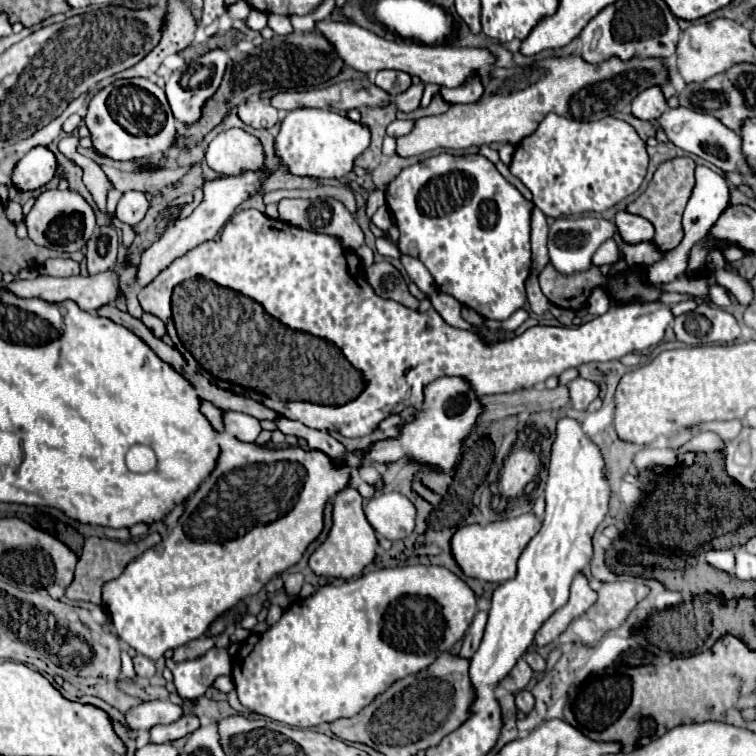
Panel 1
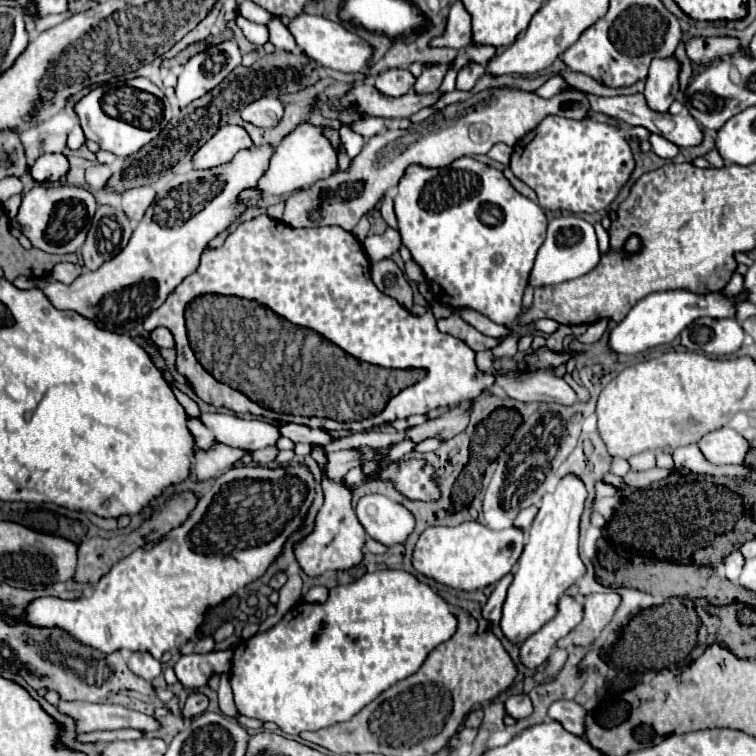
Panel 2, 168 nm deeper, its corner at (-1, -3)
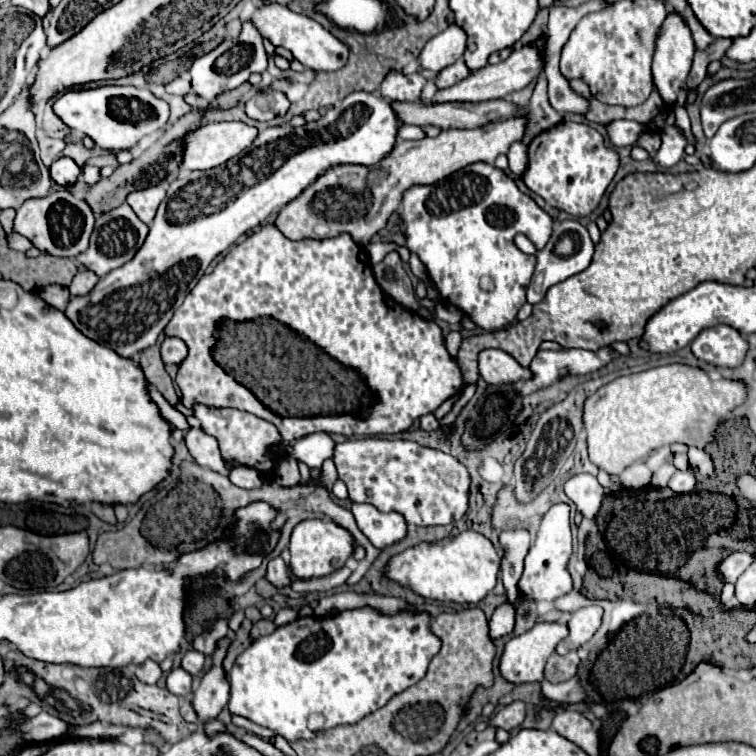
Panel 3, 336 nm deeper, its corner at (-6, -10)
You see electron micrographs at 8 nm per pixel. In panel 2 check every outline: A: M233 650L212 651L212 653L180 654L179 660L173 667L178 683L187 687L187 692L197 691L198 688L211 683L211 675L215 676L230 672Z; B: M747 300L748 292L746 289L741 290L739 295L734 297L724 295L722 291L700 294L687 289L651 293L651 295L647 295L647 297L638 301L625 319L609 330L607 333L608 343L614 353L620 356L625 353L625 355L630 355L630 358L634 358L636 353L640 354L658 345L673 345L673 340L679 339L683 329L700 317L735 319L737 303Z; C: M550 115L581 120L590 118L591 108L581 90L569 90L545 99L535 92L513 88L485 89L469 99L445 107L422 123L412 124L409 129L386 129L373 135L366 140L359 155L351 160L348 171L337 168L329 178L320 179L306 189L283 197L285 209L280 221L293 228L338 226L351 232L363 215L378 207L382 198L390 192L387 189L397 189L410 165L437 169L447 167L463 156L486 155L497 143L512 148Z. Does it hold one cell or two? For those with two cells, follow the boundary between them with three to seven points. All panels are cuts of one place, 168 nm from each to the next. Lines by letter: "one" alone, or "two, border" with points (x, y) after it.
A: one
B: one
C: one

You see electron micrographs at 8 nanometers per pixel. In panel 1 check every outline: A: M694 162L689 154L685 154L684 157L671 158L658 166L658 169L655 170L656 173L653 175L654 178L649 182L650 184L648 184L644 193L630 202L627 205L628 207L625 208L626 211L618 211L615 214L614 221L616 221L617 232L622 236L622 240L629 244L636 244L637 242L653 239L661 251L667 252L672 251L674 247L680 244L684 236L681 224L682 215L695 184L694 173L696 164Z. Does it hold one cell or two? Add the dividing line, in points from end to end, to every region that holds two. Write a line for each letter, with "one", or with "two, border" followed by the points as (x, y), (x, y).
A: two, border (626, 211), (641, 215), (651, 223), (654, 228), (653, 239)

